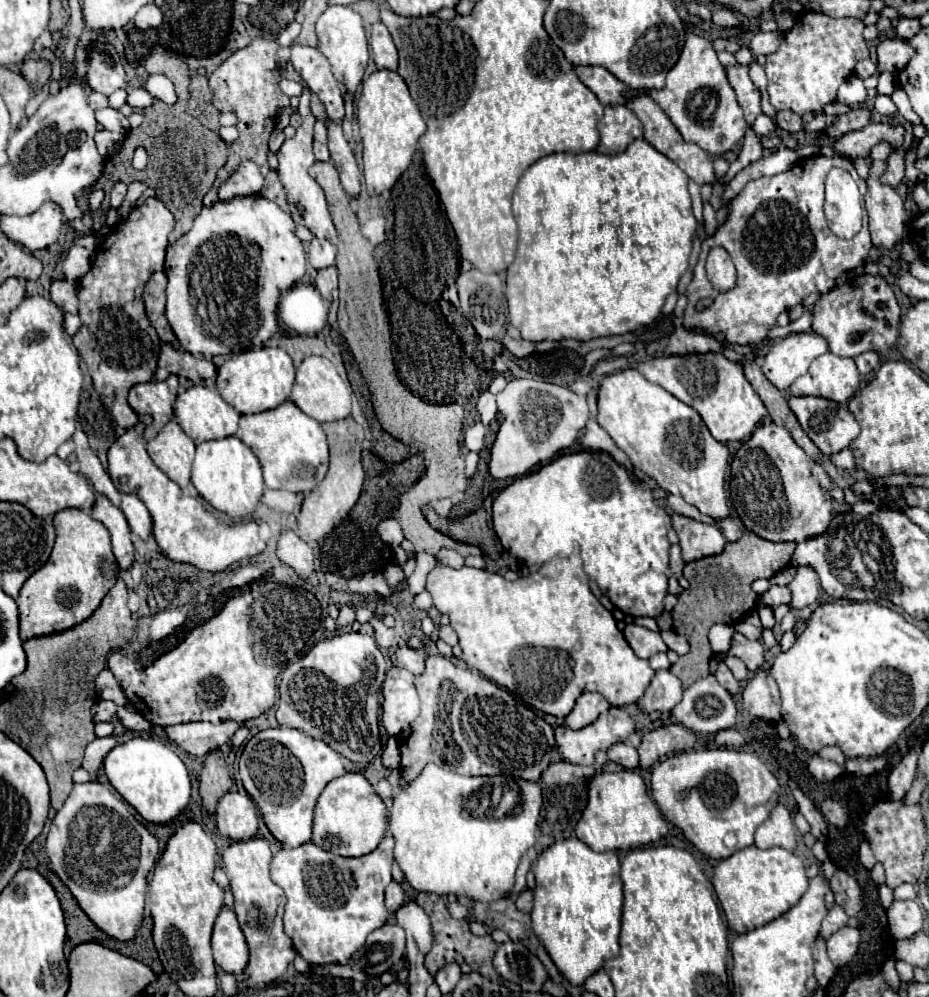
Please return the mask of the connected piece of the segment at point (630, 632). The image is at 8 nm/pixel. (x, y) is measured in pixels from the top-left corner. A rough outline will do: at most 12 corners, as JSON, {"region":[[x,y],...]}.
{"region":[[626,625],[624,637],[642,659],[668,651],[660,633]]}

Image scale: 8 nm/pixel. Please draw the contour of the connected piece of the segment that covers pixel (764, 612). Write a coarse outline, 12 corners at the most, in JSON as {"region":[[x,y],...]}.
{"region":[[758,607],[763,628],[772,629],[776,621],[769,607]]}

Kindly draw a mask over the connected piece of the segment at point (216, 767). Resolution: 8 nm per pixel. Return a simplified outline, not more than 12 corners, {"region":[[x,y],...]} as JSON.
{"region":[[222,751],[206,755],[200,797],[208,813],[232,787]]}

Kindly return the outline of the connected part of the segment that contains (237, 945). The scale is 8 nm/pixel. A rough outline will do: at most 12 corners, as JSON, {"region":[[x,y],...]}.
{"region":[[222,907],[212,931],[214,961],[242,975],[248,945],[236,913]]}

